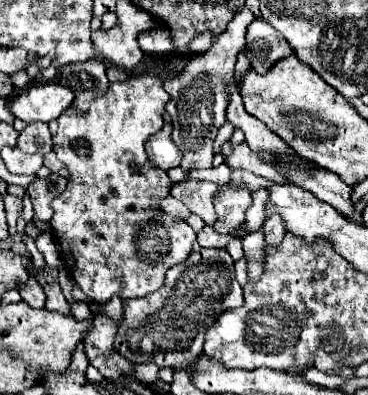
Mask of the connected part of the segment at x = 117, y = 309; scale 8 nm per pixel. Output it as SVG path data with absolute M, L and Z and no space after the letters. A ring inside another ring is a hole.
M114 296L112 300L104 302L104 304L94 304L94 308L106 316L110 316L114 322L122 322L124 320L124 298Z

